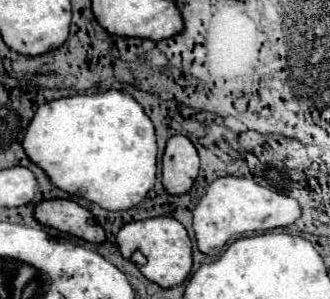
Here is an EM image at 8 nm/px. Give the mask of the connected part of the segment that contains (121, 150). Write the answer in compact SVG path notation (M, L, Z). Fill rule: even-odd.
M119 89L95 95L63 97L41 105L27 127L23 149L29 159L51 177L55 187L81 195L107 211L121 211L139 205L153 189L157 177L157 141L153 121L129 93Z

